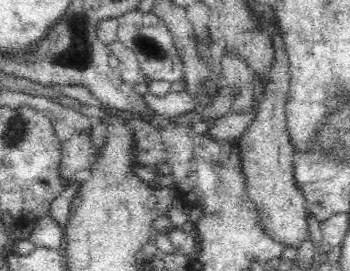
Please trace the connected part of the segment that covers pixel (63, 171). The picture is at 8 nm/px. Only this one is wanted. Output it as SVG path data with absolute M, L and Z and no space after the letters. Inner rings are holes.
M74 134L62 143L58 176L66 182L66 187L68 187L72 179L86 175L94 162L94 146L91 137Z

